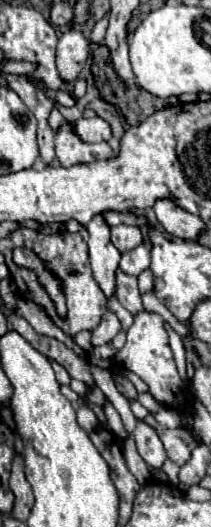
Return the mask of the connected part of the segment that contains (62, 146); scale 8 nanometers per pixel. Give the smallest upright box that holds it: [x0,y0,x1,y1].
[56,122,112,168]

